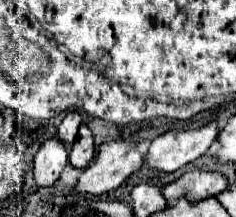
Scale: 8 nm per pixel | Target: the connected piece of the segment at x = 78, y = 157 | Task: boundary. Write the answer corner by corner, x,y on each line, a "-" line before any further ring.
81,124
79,134
77,134
77,140
75,140
73,150
71,150
71,156
69,156
69,162
75,168
87,168
87,164
93,160
93,154
95,154
93,134
91,134
91,130
89,130
87,124

